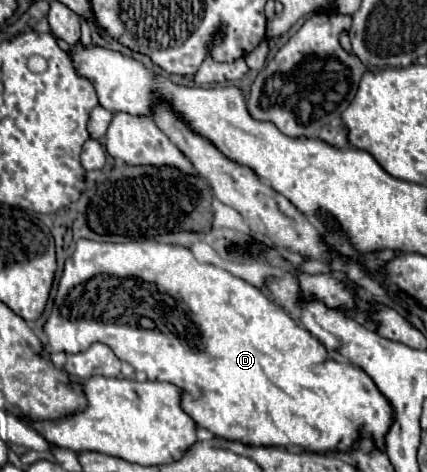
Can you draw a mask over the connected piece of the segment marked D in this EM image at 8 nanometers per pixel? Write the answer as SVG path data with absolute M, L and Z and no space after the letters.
M79 240L75 252L65 260L65 268L59 280L59 290L55 296L55 308L51 310L45 326L45 336L49 338L43 344L43 354L77 354L81 350L87 350L91 344L101 342L107 344L115 356L127 364L131 364L137 372L145 372L149 380L153 382L169 382L175 384L181 390L181 406L183 410L195 420L197 426L203 426L211 430L219 438L227 440L239 440L243 444L251 446L301 446L303 450L311 452L347 452L353 444L353 440L359 436L359 430L363 436L371 436L379 448L383 448L385 432L389 430L393 422L391 406L385 400L385 396L377 390L375 382L363 372L349 364L329 360L325 348L295 320L291 320L285 312L281 312L277 306L273 306L257 288L253 288L249 282L229 274L227 270L221 270L211 264L201 264L195 260L191 250L161 242L125 242L125 244L109 244L109 242L93 242L93 240Z

